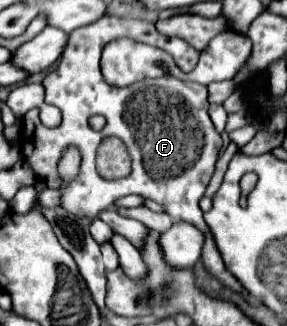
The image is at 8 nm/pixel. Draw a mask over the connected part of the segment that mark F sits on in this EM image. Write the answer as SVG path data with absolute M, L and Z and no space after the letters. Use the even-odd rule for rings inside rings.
M104 17L96 23L84 25L70 33L68 45L62 53L60 65L50 71L42 85L46 89L46 103L56 105L62 111L62 123L66 127L66 133L58 133L58 127L50 129L44 127L38 119L38 109L28 111L22 117L24 129L20 131L20 151L24 161L30 165L34 175L48 183L50 189L60 187L60 177L56 171L60 153L68 145L76 145L82 153L82 165L78 177L72 181L70 187L66 187L62 201L64 209L78 215L80 219L96 219L100 211L106 211L112 207L116 197L124 195L140 195L146 199L152 199L164 207L164 213L168 213L174 223L186 221L202 231L204 235L204 247L200 261L204 269L216 277L224 287L236 291L246 301L250 301L248 291L242 283L238 283L232 273L224 267L224 261L216 249L216 243L212 239L212 231L208 229L202 211L198 207L198 201L202 199L208 181L214 173L214 163L218 159L218 153L222 149L222 137L216 133L210 117L208 117L208 99L206 99L206 87L198 83L184 83L172 77L162 79L146 79L142 83L134 83L128 89L116 89L110 87L102 73L100 73L100 51L108 41L114 37L132 37L136 41L154 41L156 47L176 47L176 49L192 49L186 41L176 43L176 37L166 37L156 31L156 27L148 21L140 19L118 19L118 17ZM96 113L102 113L106 117L106 125L102 131L94 131L88 123L88 119ZM106 137L120 137L122 143L128 149L128 155L132 157L132 173L122 179L104 179L96 165L96 151L100 147L100 141Z

